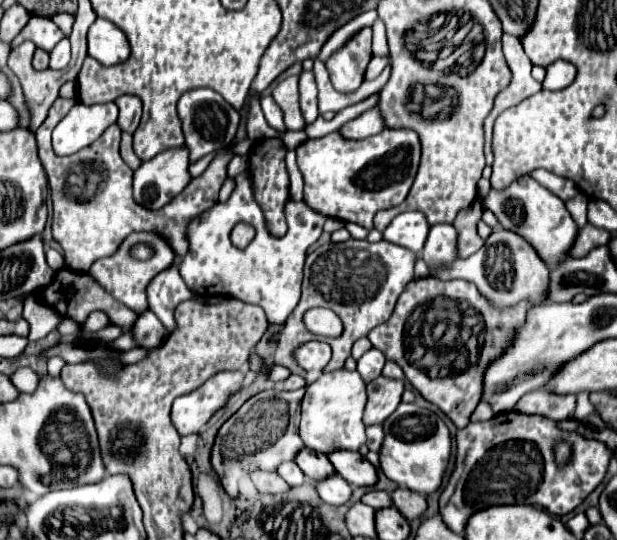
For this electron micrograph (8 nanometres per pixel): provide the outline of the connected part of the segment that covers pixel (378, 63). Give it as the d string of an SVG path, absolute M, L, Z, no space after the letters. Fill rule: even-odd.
M373 57L373 59L371 59L371 63L369 63L369 67L367 67L365 81L375 79L375 77L383 71L383 67L385 67L385 65L387 65L387 59L385 59L385 57Z

